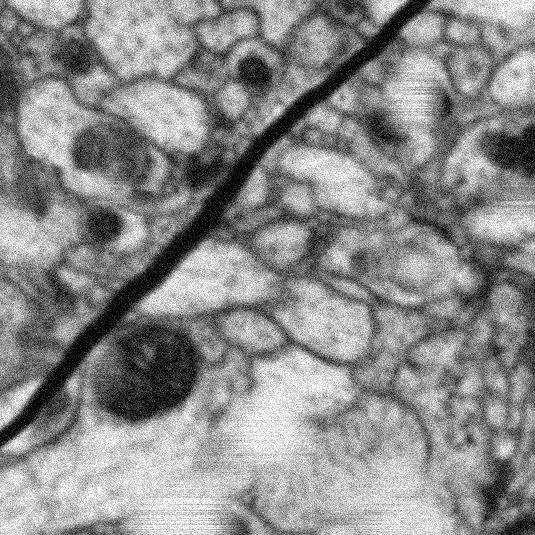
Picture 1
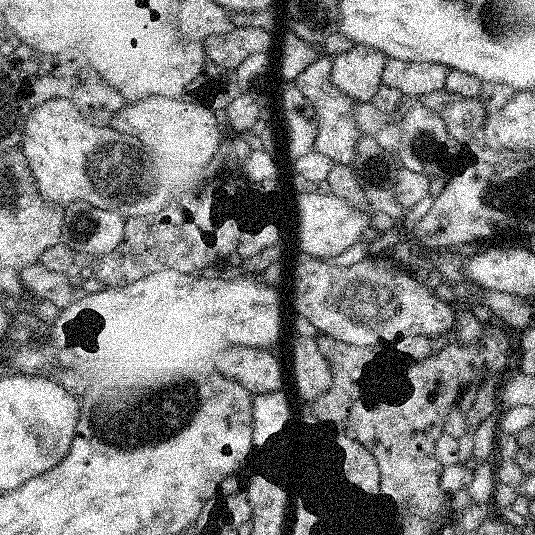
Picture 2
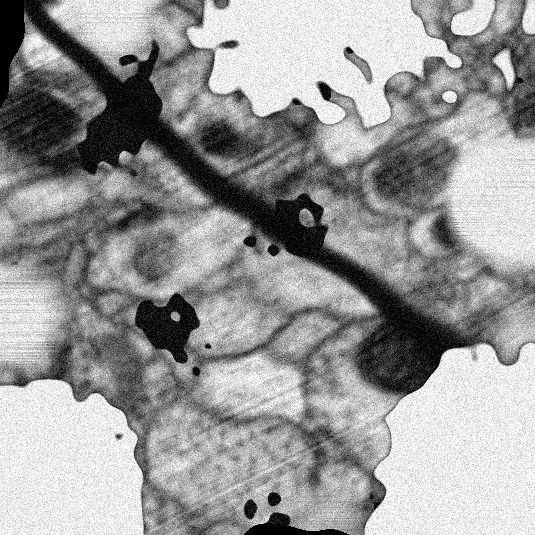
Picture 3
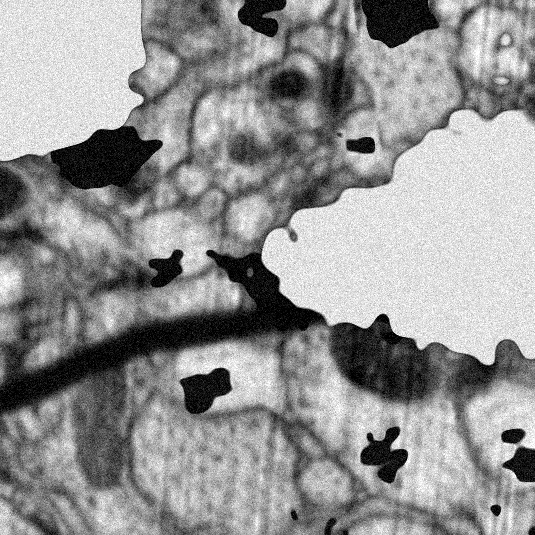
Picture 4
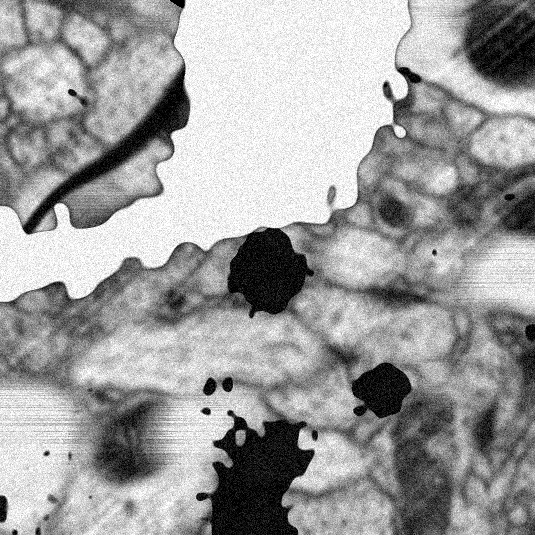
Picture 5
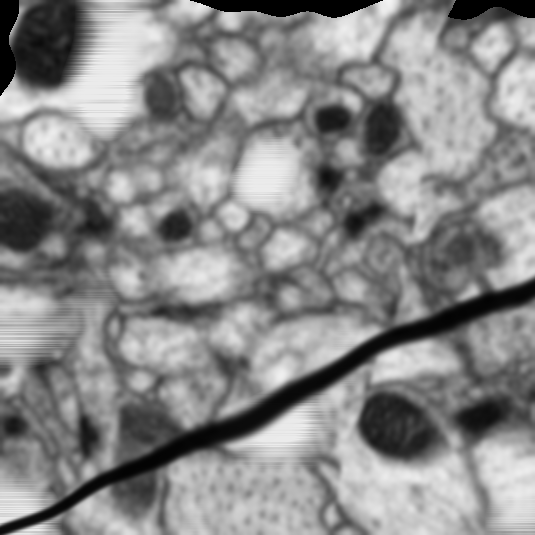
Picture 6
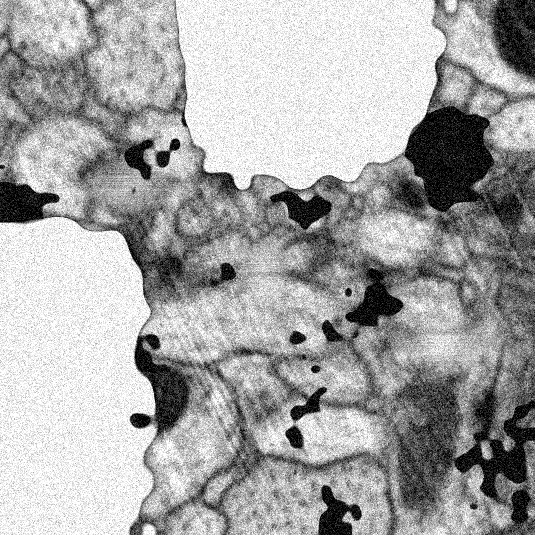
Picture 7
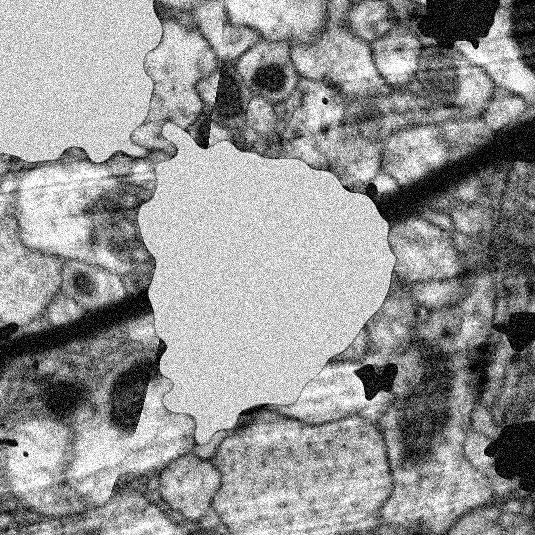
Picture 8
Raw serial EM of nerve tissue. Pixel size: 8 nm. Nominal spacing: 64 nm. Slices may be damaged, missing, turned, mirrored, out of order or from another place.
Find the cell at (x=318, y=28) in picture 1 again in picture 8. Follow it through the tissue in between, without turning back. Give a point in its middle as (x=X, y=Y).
(x=375, y=14)

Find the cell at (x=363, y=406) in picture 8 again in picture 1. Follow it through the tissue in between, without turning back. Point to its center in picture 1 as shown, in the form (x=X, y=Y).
(x=289, y=384)

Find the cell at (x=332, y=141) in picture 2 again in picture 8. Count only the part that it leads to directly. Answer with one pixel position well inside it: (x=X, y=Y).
(x=423, y=157)

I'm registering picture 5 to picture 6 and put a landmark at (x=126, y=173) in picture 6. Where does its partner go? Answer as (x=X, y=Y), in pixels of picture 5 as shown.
(x=439, y=167)

